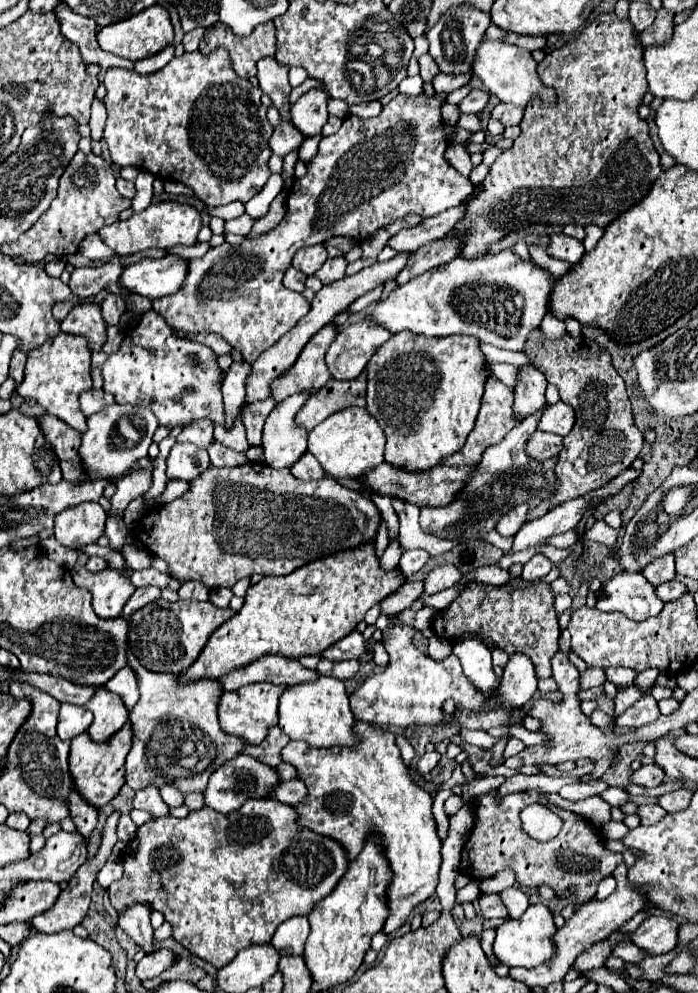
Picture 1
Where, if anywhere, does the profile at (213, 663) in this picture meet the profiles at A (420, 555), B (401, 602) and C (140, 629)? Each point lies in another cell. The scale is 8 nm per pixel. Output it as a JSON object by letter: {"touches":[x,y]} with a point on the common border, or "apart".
{"A":{"touches":[401,573]},"B":{"touches":[392,592]},"C":{"touches":[205,644]}}

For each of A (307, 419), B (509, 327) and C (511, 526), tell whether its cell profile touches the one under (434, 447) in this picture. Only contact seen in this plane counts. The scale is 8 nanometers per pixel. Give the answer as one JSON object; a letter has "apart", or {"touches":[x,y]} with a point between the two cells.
{"A":{"touches":[366,388]},"B":{"touches":[438,336]},"C":"apart"}

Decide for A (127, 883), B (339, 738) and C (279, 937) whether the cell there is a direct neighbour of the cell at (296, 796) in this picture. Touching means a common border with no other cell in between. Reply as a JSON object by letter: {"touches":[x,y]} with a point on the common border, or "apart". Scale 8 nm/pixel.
{"A":{"touches":[282,801]},"B":"apart","C":"apart"}

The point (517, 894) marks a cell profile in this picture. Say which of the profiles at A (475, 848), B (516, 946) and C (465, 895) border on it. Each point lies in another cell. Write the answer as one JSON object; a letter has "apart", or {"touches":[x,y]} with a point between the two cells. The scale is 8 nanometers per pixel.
{"A":{"touches":[522,887]},"B":{"touches":[520,915]},"C":"apart"}

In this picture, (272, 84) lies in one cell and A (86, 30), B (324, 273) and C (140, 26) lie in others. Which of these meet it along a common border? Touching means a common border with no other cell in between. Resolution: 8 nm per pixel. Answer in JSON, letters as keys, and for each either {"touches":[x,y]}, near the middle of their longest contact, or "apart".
{"A":"apart","B":"apart","C":"apart"}

